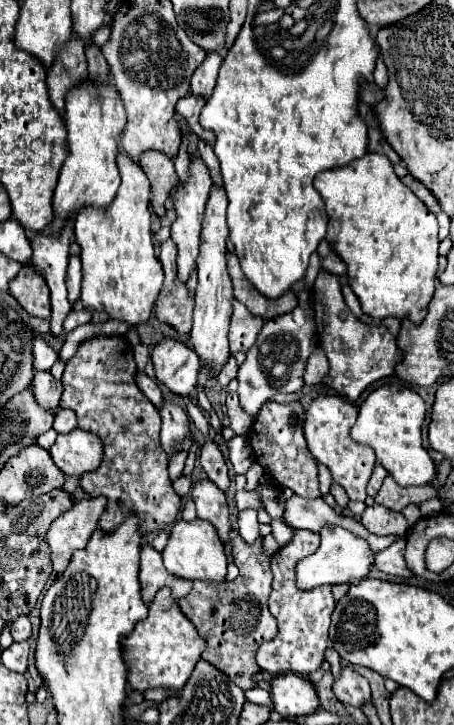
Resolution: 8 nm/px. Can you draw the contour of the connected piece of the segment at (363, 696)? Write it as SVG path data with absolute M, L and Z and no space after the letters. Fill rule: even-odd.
M342 667L340 675L332 683L332 691L344 705L360 707L362 703L370 701L370 685L368 681L356 673L352 667Z

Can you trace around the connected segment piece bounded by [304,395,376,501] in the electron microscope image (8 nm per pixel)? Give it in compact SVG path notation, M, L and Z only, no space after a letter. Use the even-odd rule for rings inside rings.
M320 395L308 407L308 417L304 423L304 437L306 437L310 453L318 459L318 463L328 467L328 471L332 473L332 479L346 489L348 497L354 501L364 501L366 483L372 475L376 455L374 455L374 449L350 437L350 429L356 423L356 417L358 417L356 405L348 403L344 397Z

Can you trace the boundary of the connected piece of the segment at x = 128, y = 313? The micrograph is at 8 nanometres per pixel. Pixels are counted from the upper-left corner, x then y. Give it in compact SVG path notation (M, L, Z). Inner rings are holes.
M118 151L116 163L122 183L110 209L82 209L74 221L74 239L80 245L82 261L80 299L90 311L106 311L112 319L138 325L152 315L154 301L164 281L164 271L152 245L148 177L126 151Z

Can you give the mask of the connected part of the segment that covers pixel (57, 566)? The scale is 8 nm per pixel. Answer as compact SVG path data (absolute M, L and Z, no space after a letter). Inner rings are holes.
M106 497L78 499L74 501L70 511L66 511L50 525L46 533L46 543L50 547L54 571L58 575L68 567L72 553L88 543L104 509Z

